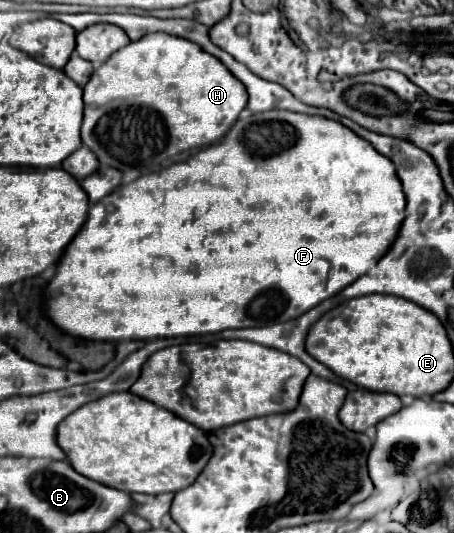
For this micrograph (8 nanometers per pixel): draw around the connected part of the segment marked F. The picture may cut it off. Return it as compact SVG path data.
M263 111L247 119L239 119L219 145L201 149L187 161L175 163L155 173L137 177L131 183L117 187L111 195L105 195L99 203L89 207L85 225L75 239L65 247L57 261L55 275L45 287L45 317L63 333L79 339L117 343L120 341L145 341L155 337L179 337L179 335L205 335L223 329L241 327L265 327L285 323L301 313L309 311L317 303L337 295L339 289L351 285L365 275L391 247L397 231L405 219L405 195L395 167L391 161L379 155L365 139L359 139L353 131L347 131L337 121L325 117L311 117L291 111Z

